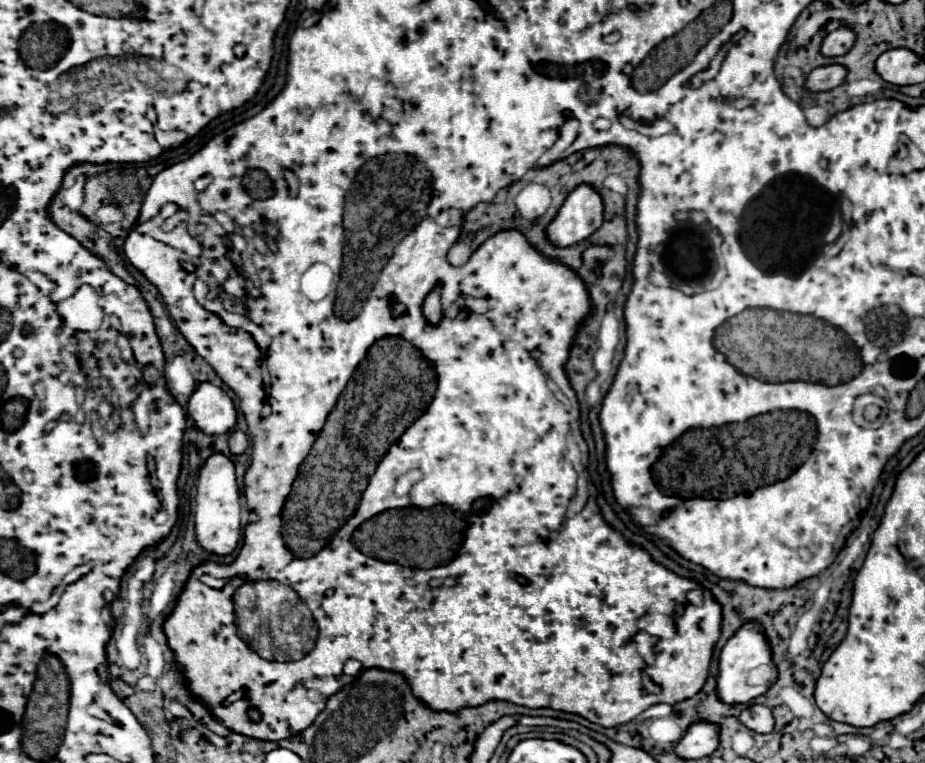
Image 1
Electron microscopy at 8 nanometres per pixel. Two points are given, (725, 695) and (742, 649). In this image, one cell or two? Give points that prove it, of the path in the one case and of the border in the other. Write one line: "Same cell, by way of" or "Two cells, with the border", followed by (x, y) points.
Same cell, by way of (739, 667)

